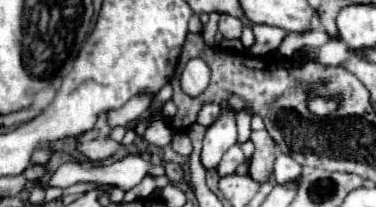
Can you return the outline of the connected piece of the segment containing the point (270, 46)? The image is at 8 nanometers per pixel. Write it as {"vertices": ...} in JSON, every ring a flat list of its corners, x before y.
{"vertices":[[257,24,253,26,253,34,255,34,255,46,249,48,249,52,255,56,265,56,277,50,283,38,287,36,287,32,277,26,257,26]]}

